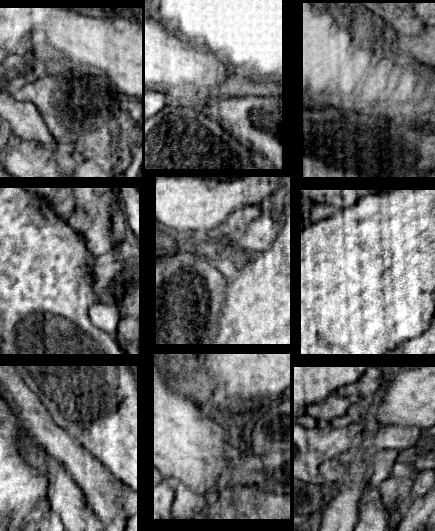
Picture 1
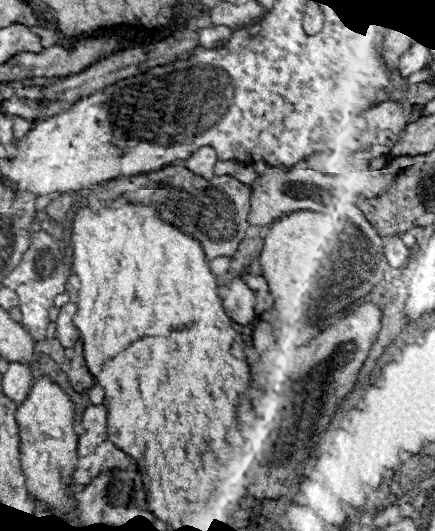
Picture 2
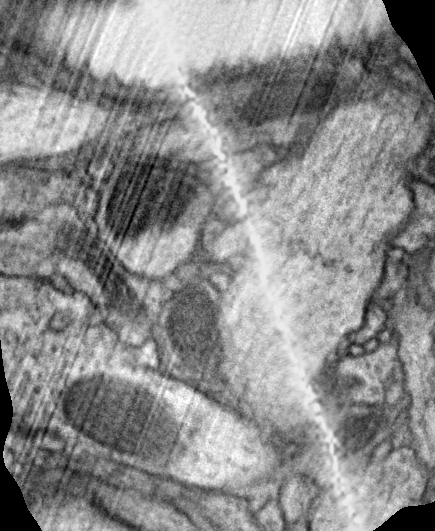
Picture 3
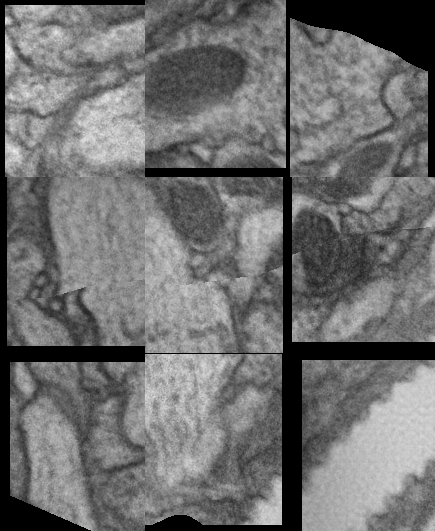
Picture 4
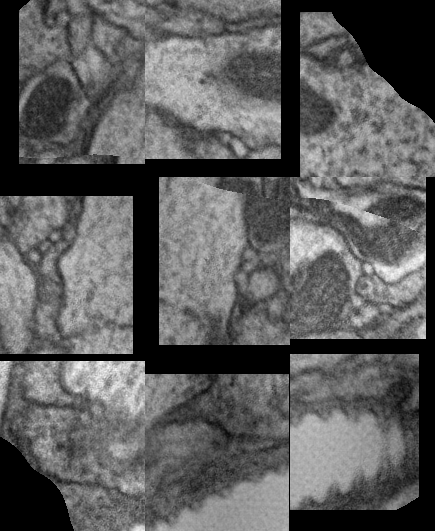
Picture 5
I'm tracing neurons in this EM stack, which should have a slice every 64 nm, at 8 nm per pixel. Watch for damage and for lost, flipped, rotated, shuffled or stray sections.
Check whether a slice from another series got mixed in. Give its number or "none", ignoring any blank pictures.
none

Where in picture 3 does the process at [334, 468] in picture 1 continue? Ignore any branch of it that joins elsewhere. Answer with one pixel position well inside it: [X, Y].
[394, 393]

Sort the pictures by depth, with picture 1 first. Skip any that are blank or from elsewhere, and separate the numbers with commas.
1, 2, 3, 4, 5

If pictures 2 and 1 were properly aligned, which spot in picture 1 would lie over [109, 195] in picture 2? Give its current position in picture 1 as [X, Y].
[198, 389]

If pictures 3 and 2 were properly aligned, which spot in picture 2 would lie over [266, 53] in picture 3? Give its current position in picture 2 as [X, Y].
[335, 441]

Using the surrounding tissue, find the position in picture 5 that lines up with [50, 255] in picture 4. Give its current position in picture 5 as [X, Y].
[75, 216]

